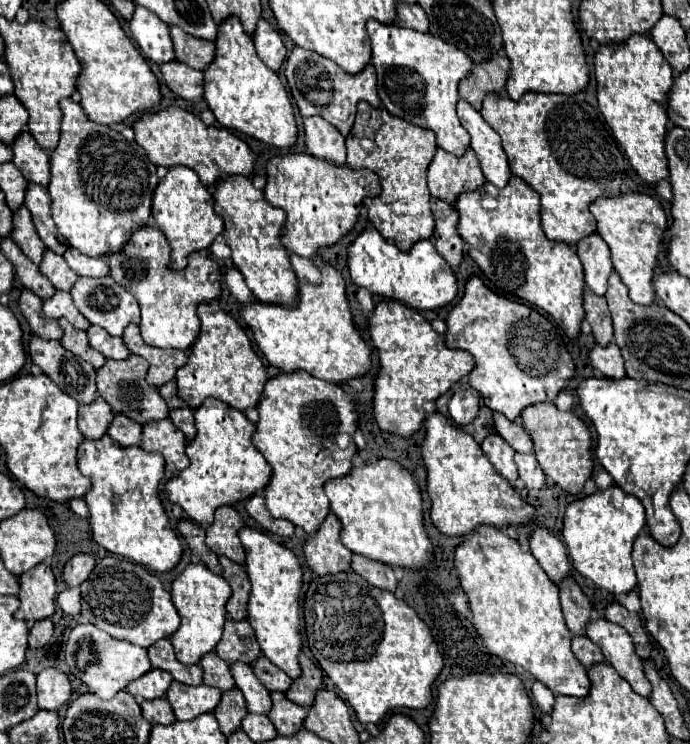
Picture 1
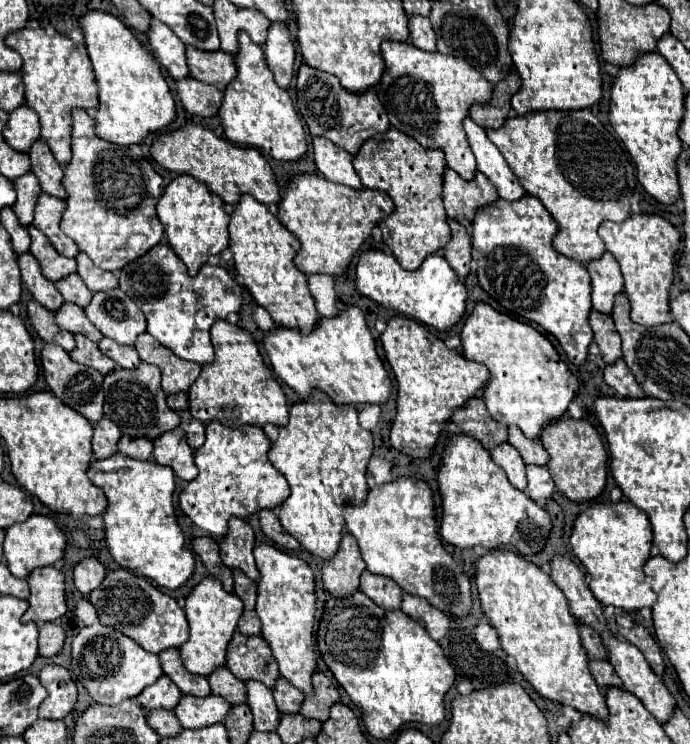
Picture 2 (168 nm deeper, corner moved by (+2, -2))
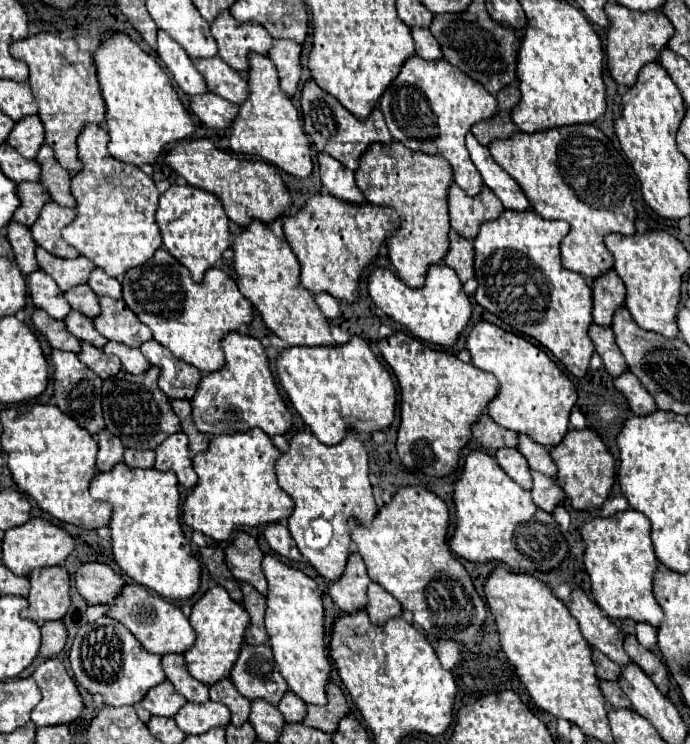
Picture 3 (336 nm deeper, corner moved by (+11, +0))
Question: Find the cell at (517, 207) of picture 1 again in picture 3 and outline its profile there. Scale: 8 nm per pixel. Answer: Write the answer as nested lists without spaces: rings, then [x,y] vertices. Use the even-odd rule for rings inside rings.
[[[504,211],[500,219],[484,223],[474,239],[478,281],[474,299],[516,333],[528,335],[550,349],[574,377],[584,377],[594,353],[594,343],[588,337],[592,287],[588,279],[562,267],[560,241],[568,231],[568,223],[546,221],[536,211]]]

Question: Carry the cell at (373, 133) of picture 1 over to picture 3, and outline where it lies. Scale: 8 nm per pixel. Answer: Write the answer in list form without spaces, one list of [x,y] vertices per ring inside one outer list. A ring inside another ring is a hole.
[[[402,143],[372,145],[360,159],[356,183],[370,205],[386,205],[396,209],[402,227],[388,239],[388,255],[398,269],[398,277],[408,287],[424,287],[424,275],[430,263],[442,263],[448,253],[450,219],[448,219],[448,187],[452,185],[452,167],[440,155],[414,153]]]

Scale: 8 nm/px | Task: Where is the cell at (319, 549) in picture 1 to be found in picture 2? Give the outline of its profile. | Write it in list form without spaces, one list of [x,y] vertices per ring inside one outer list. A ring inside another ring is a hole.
[[[343,533],[337,553],[321,565],[321,581],[329,593],[345,597],[359,587],[359,575],[363,569],[365,563],[361,559],[355,537],[351,533]]]

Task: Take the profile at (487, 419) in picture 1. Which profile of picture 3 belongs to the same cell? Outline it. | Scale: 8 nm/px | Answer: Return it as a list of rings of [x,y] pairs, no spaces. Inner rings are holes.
[[[482,415],[482,419],[472,427],[472,433],[474,439],[480,441],[486,451],[492,449],[492,453],[502,447],[518,447],[518,435],[494,423],[488,415]]]

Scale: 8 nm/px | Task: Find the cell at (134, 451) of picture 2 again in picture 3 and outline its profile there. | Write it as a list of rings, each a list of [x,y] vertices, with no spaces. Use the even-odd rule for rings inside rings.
[[[126,449],[124,453],[124,463],[132,469],[152,469],[154,467],[156,453],[154,451],[134,451]]]

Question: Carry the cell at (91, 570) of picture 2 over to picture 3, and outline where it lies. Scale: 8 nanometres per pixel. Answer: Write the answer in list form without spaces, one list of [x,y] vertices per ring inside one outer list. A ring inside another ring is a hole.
[[[86,563],[76,571],[76,587],[90,605],[112,605],[126,581],[104,563]]]

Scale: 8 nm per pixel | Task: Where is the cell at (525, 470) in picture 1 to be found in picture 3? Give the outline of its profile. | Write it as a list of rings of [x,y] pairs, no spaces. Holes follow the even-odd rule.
[[[532,471],[532,479],[534,479],[534,487],[532,487],[534,503],[544,511],[554,513],[554,509],[564,501],[562,487],[554,479],[550,479],[538,471]]]

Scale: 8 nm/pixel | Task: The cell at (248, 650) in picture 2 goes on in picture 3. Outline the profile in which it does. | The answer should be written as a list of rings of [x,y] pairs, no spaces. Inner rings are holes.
[[[242,645],[230,679],[236,689],[250,701],[264,699],[270,705],[278,705],[288,691],[288,683],[280,675],[268,645]]]

